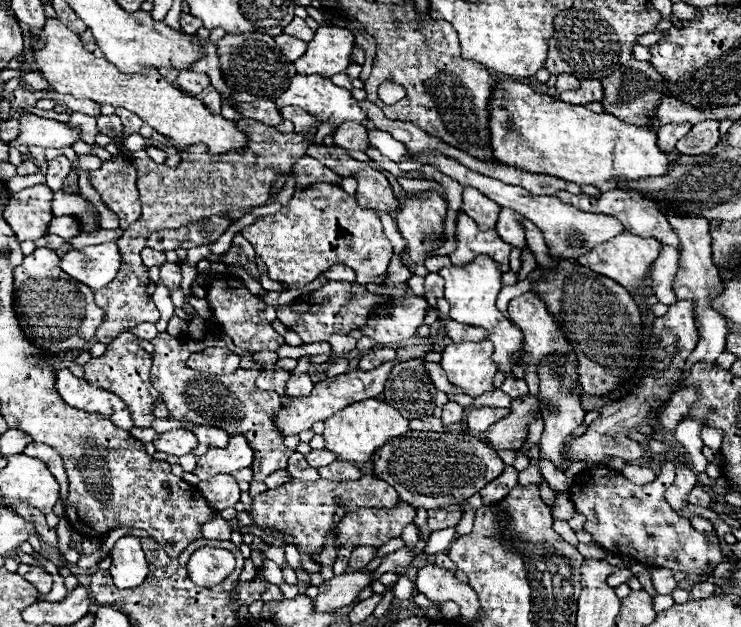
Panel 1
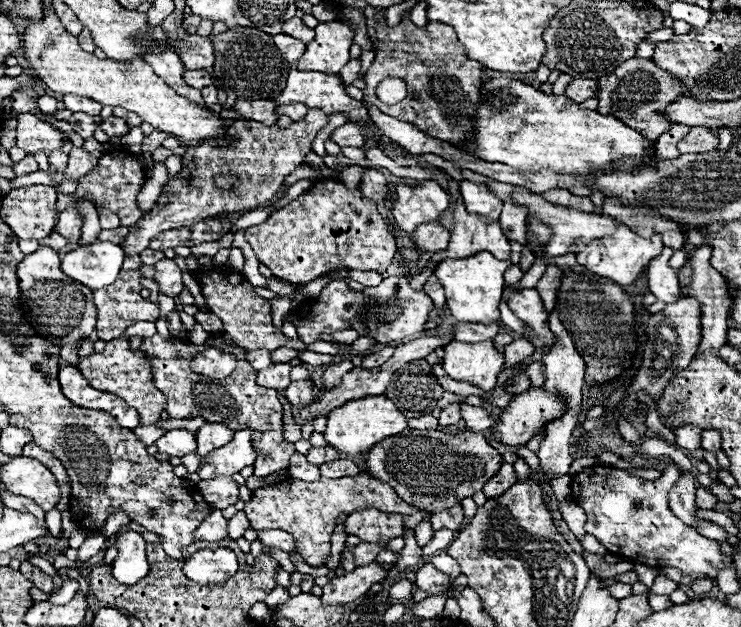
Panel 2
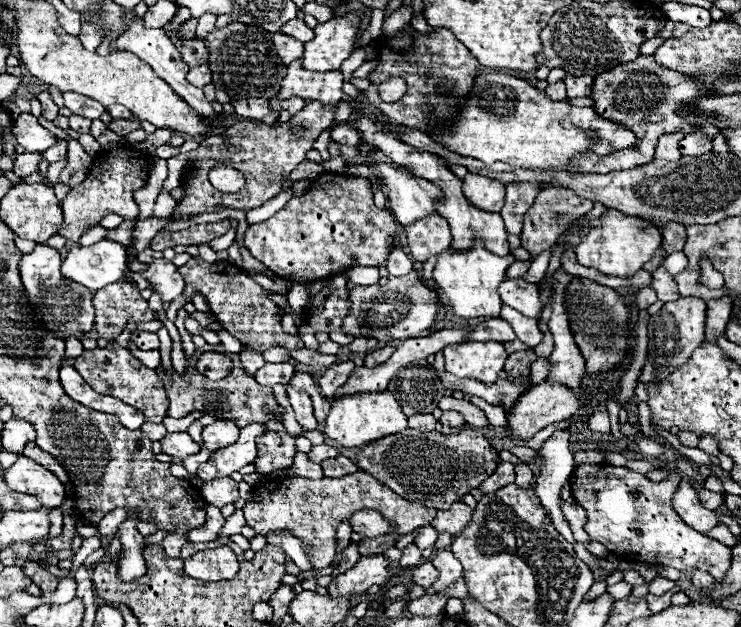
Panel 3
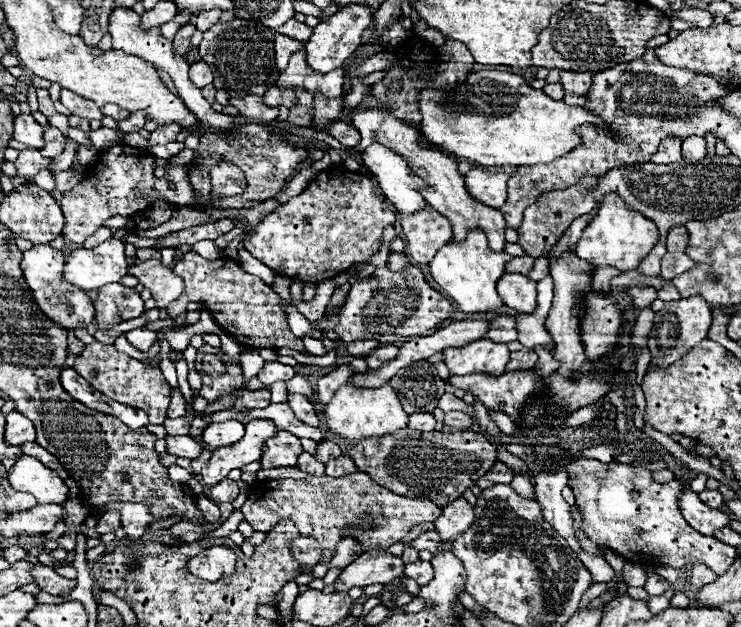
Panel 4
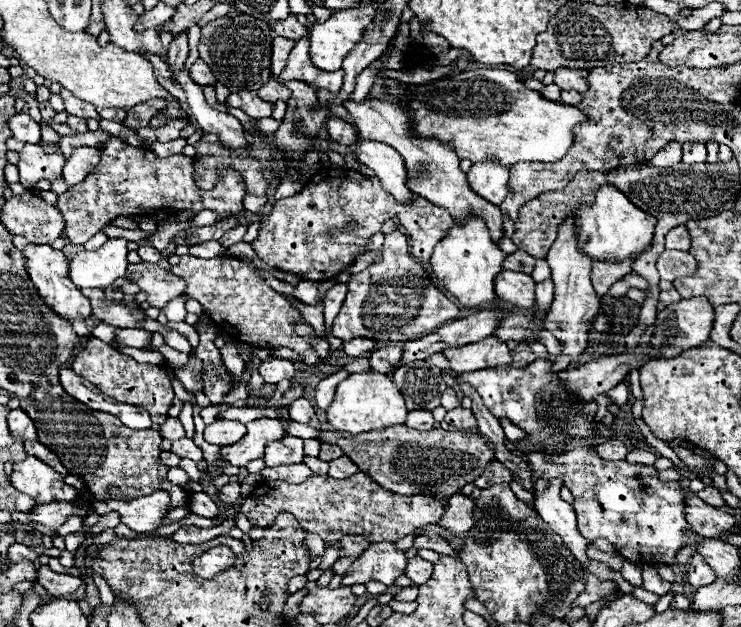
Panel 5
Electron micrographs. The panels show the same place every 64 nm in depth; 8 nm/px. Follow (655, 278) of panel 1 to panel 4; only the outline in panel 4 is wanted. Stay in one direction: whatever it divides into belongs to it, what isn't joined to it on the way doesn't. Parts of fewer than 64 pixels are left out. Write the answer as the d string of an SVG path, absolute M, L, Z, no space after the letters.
M664 280L664 286L658 288L658 298L664 302L670 302L670 300L680 300L680 294L670 280Z

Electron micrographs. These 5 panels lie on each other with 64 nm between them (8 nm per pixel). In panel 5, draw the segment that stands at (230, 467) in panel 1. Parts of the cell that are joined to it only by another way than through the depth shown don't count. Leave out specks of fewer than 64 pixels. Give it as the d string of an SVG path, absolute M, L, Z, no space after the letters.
M258 418L246 424L248 432L246 436L232 446L220 448L220 458L218 458L218 466L208 466L206 472L206 480L214 482L218 476L222 476L222 468L224 466L246 466L252 460L258 460L264 456L264 448L270 440L280 440L286 432L282 428L282 422L278 418Z

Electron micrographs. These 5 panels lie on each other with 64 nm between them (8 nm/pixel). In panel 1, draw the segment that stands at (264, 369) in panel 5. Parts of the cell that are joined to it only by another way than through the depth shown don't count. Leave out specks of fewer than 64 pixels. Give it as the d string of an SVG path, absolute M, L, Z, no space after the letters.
M270 368L270 370L262 370L262 374L256 378L256 386L260 390L272 390L272 392L278 392L280 396L284 396L284 386L286 386L288 378L290 378L288 370Z

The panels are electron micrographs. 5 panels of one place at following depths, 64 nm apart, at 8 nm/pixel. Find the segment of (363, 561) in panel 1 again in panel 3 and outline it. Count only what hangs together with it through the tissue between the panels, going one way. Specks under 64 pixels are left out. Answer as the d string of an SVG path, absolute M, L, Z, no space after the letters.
M356 472L342 478L322 478L322 480L302 480L288 478L282 482L264 482L256 490L252 490L252 498L244 504L242 512L250 528L258 534L268 534L274 530L292 532L304 546L306 554L314 568L326 568L336 556L336 528L342 520L348 520L354 512L362 508L374 508L388 520L394 520L398 526L396 536L378 536L374 540L362 538L358 544L360 556L376 556L394 546L394 542L424 524L430 524L436 516L434 508L426 508L416 502L408 502L394 494L388 486L378 482L366 472Z

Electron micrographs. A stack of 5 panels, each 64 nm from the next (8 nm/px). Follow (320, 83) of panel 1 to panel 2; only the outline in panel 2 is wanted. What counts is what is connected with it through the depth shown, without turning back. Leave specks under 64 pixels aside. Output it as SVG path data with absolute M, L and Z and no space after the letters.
M292 68L286 88L274 102L278 106L300 102L308 108L318 108L328 116L332 112L344 112L348 120L366 122L366 108L361 101L348 96L336 74L326 76L322 72L298 72Z

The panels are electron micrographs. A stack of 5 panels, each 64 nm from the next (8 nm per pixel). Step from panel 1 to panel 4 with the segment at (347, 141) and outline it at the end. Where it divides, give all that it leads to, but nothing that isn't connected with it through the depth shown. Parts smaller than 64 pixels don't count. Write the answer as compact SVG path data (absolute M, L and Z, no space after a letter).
M334 122L330 124L330 136L334 136L338 142L342 142L344 146L358 146L360 142L360 134L356 132L354 126L344 124L344 122Z

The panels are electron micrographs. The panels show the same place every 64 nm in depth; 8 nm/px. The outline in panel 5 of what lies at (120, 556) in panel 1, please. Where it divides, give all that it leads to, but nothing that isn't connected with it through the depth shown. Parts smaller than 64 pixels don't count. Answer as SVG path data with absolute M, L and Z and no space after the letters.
M156 492L152 496L130 500L130 502L124 502L124 500L96 502L94 508L96 508L96 514L100 516L106 512L118 512L122 516L122 522L130 530L138 534L146 534L160 526L162 518L170 510L170 502L166 492Z

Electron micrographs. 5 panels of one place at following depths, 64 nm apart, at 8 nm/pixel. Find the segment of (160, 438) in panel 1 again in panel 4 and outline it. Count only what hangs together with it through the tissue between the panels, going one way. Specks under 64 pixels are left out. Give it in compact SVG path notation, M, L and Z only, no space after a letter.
M166 436L166 452L178 458L196 458L202 452L202 446L186 436Z

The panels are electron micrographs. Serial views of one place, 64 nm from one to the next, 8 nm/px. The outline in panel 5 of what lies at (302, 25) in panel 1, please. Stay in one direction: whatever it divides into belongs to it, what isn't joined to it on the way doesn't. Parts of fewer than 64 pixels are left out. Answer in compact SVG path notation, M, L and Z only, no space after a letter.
M294 14L288 16L288 18L286 18L284 22L280 22L280 24L274 24L272 30L274 30L278 36L286 36L286 38L290 38L290 40L300 40L300 38L308 36L308 32L310 32L304 24L300 24L300 22L296 20Z

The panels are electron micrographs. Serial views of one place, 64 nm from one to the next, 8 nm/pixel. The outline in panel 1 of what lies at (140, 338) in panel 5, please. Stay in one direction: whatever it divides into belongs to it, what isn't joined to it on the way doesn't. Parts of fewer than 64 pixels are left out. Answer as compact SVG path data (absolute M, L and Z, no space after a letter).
M166 332L158 334L154 340L154 358L152 358L152 370L150 380L152 386L158 390L162 400L168 406L168 416L180 422L190 424L204 424L214 426L230 436L242 434L250 448L254 450L254 480L264 482L270 474L276 470L284 470L288 464L288 458L292 450L288 450L282 444L282 436L276 432L276 426L272 424L272 414L276 408L280 408L280 396L276 392L262 392L254 388L254 380L263 370L262 366L254 361L254 354L244 352L240 356L238 372L232 372L230 376L214 376L204 372L194 372L186 368L186 340L174 338Z

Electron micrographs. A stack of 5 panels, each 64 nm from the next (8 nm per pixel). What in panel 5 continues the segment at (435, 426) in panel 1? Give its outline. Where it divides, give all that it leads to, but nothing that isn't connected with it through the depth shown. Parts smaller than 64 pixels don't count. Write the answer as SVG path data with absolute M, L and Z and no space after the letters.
M408 412L406 426L414 428L414 430L432 430L434 428L432 412Z

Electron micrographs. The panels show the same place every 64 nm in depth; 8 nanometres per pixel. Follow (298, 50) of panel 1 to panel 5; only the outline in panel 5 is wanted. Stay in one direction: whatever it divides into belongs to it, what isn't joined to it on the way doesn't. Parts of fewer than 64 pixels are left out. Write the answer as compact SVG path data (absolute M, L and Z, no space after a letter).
M278 36L272 44L272 72L282 72L286 68L286 60L288 60L288 54L290 50L296 46L294 40L288 40L288 38L282 38Z

